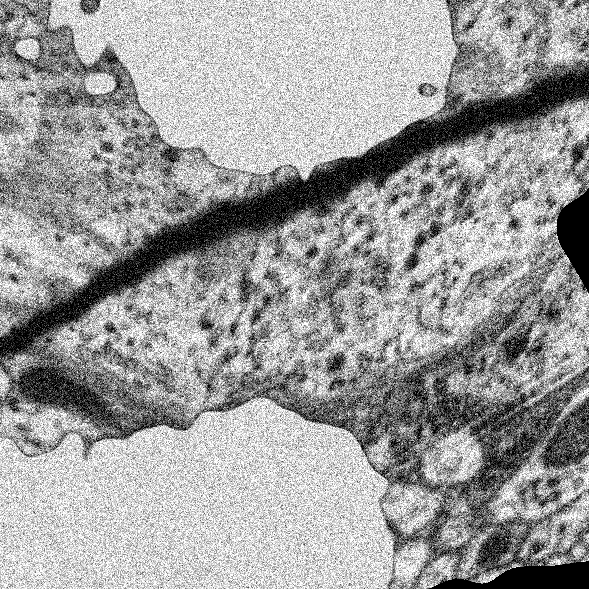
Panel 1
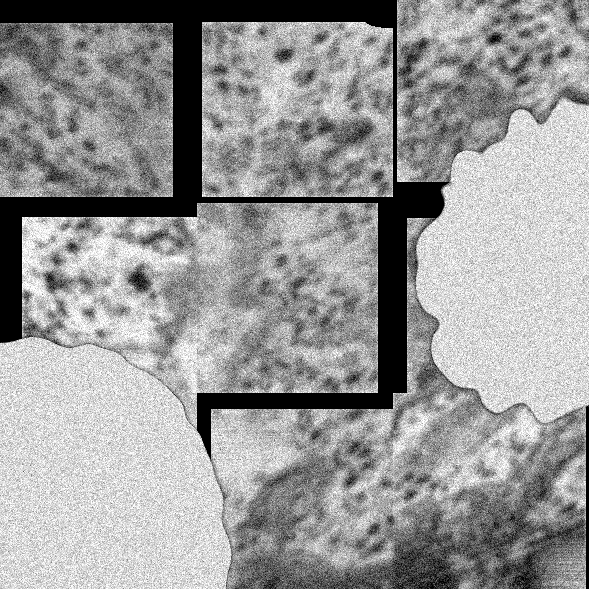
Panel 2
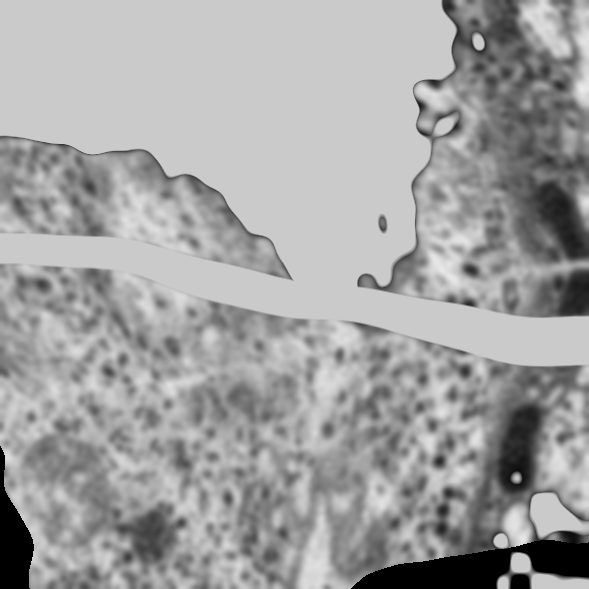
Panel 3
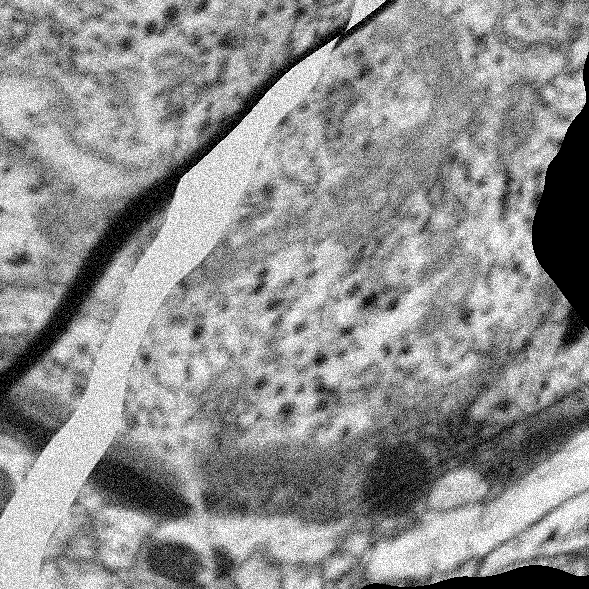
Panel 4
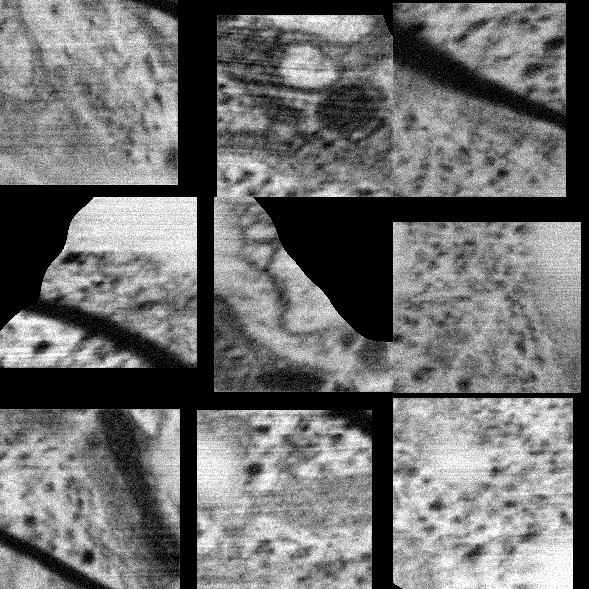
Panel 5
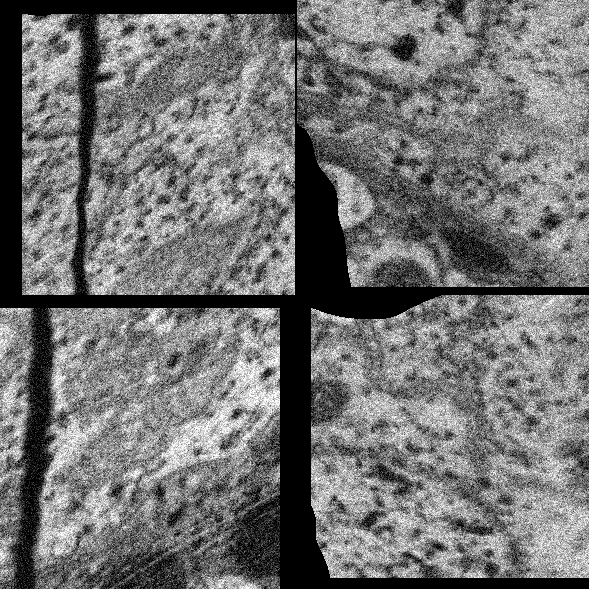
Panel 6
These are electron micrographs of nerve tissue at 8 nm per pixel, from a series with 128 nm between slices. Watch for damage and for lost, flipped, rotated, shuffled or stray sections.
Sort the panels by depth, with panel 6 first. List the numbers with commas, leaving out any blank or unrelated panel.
6, 2, 4, 5, 1, 3

